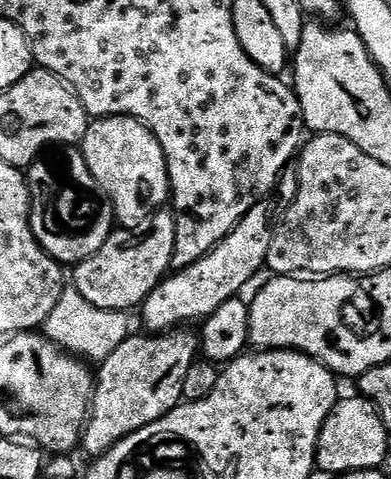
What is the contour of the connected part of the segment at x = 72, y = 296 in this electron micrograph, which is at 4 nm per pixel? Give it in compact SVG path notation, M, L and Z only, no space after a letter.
M66 267L62 271L66 287L63 288L56 308L52 309L52 313L46 318L42 326L43 332L47 339L69 354L90 363L93 363L92 361L101 363L129 338L132 331L128 321L129 314L122 311L104 311L88 304L88 301L84 300L79 291L73 287L73 270Z

